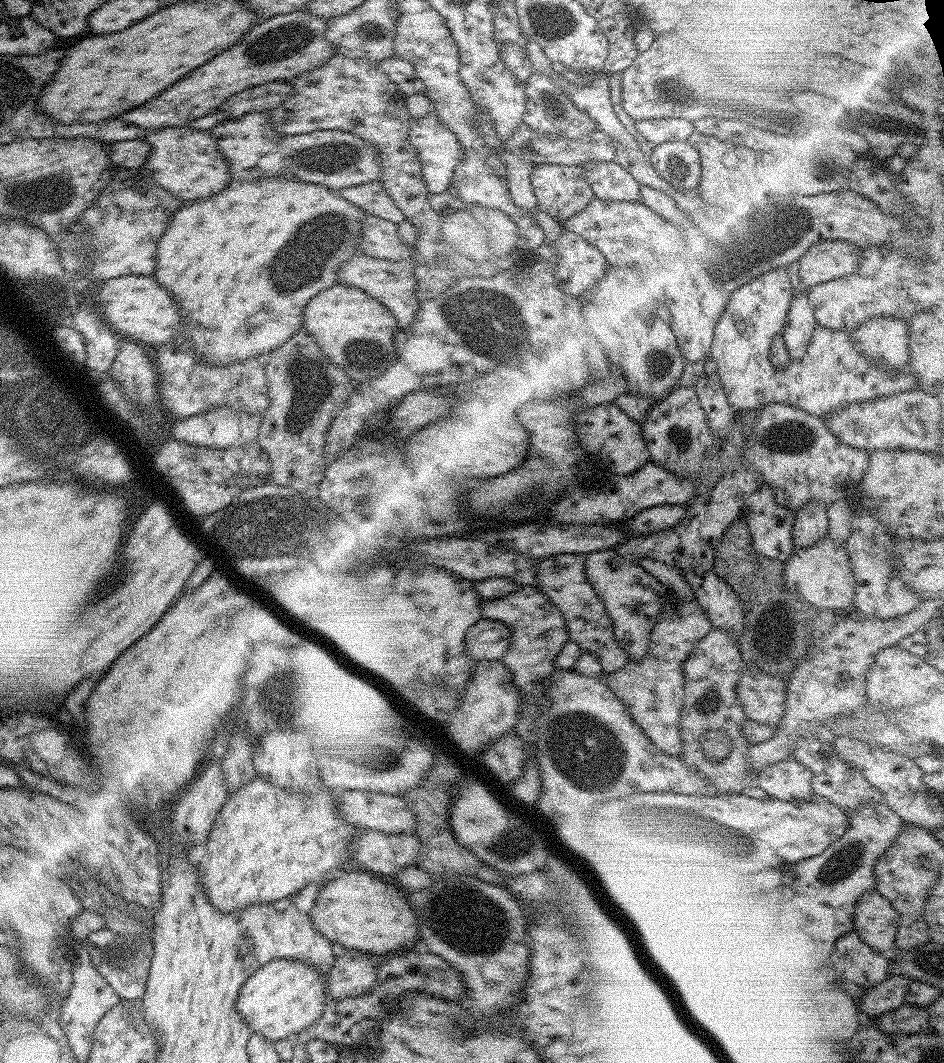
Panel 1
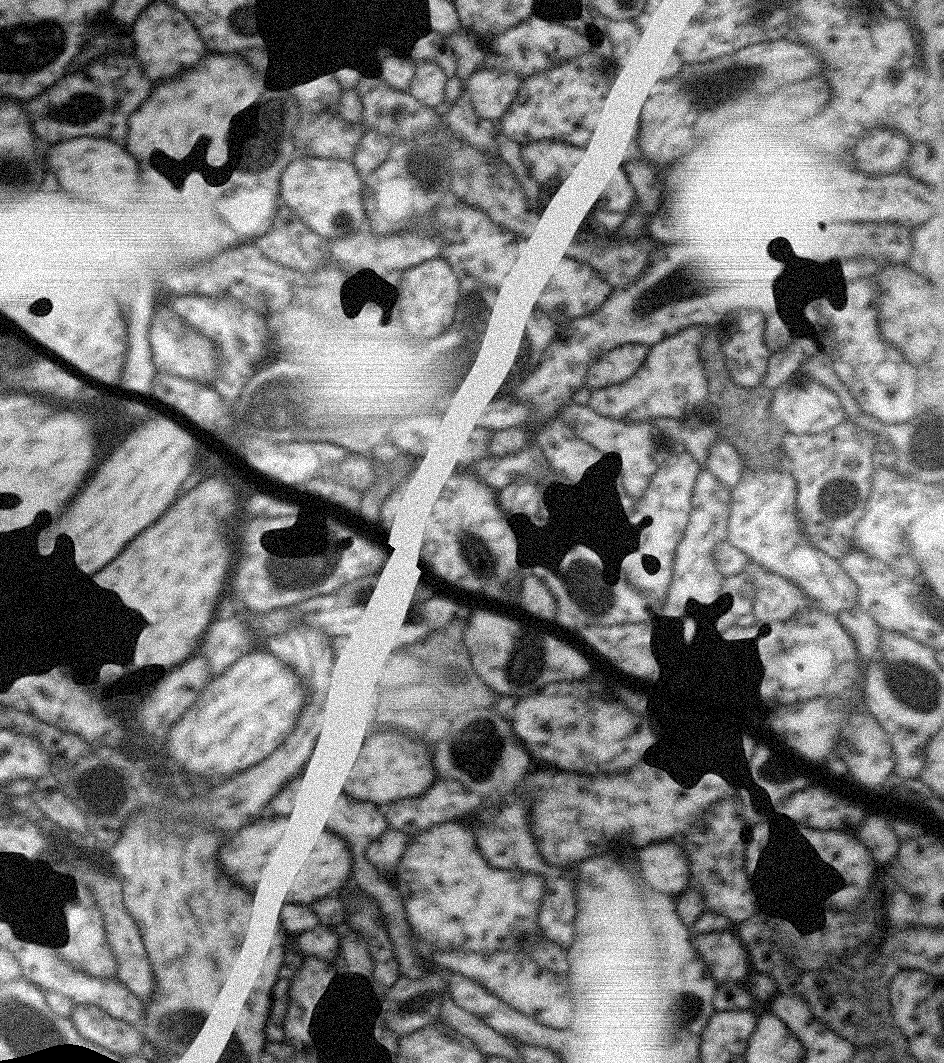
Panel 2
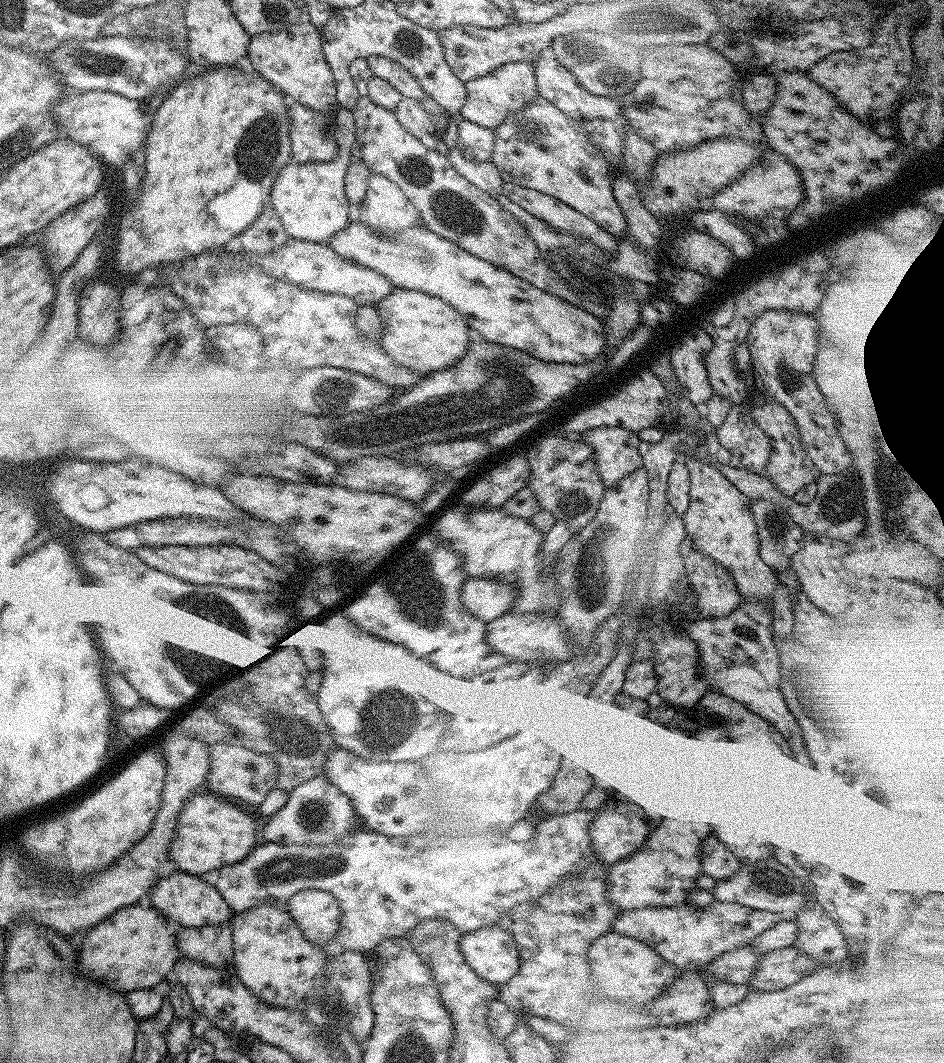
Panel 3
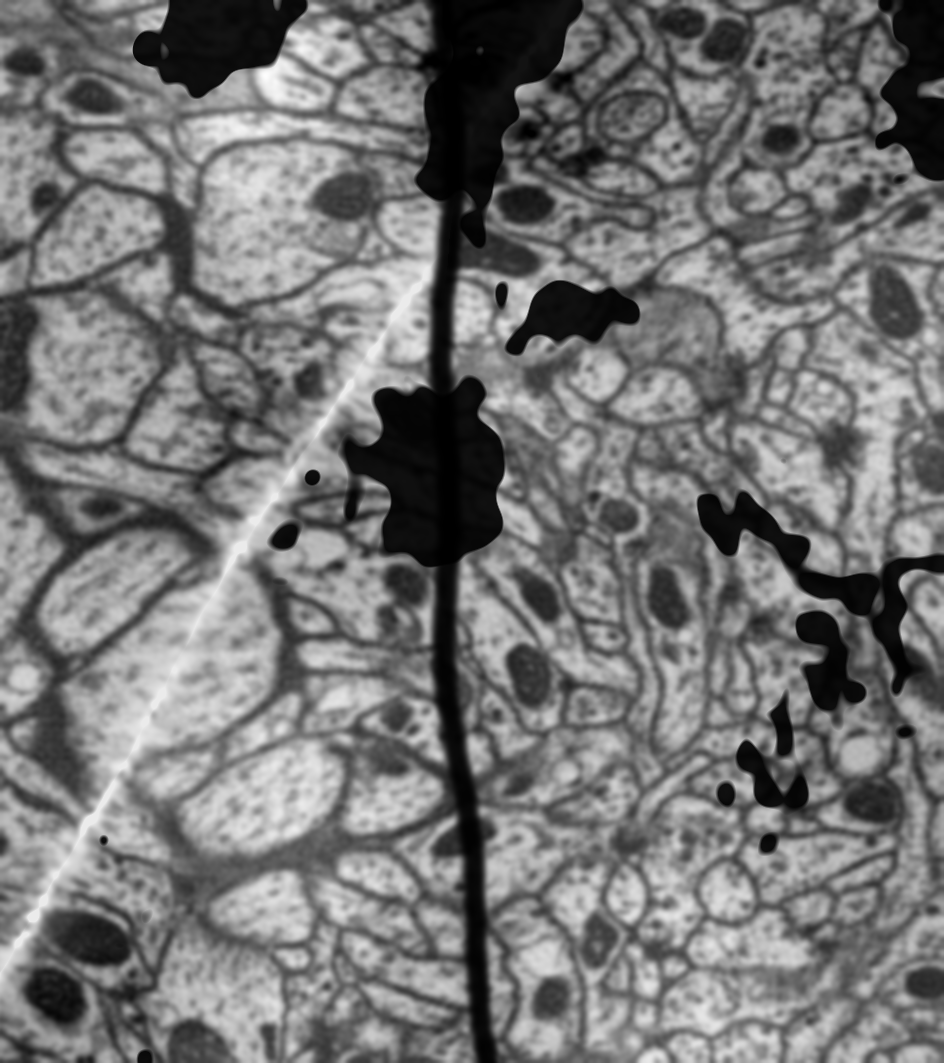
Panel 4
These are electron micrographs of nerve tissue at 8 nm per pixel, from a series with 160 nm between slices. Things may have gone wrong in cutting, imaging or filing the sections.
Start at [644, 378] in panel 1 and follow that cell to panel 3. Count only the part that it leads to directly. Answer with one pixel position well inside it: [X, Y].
[558, 216]

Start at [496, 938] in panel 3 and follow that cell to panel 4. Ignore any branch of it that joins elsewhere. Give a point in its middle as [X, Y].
[626, 896]

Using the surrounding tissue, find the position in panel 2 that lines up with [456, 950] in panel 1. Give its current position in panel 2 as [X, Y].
[483, 783]

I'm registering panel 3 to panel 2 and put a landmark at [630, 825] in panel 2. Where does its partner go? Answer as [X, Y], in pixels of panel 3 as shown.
[462, 912]

